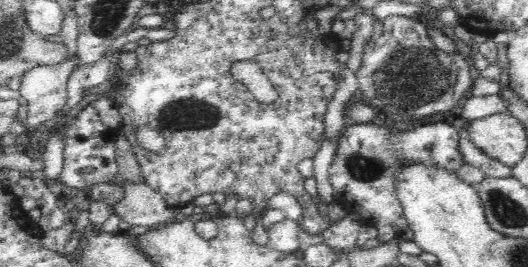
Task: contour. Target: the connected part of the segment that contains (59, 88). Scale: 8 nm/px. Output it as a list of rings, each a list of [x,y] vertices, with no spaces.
[[[70,55],[64,61],[57,64],[42,64],[29,67],[29,69],[21,75],[20,86],[17,90],[19,98],[23,105],[23,111],[26,117],[23,123],[30,130],[38,128],[44,121],[54,117],[65,106],[64,100],[67,96],[67,83],[73,69],[79,65],[79,57]]]

